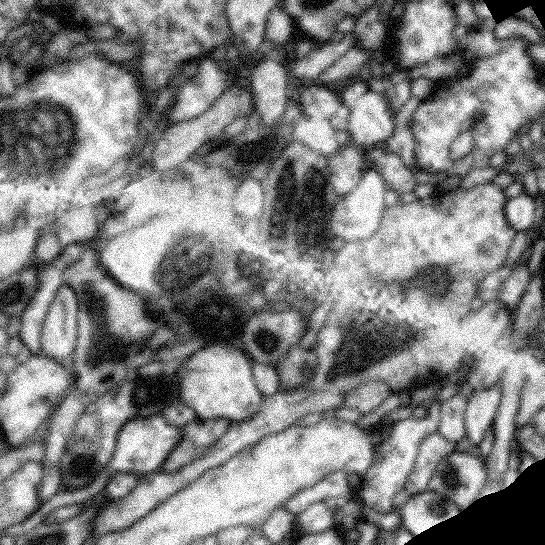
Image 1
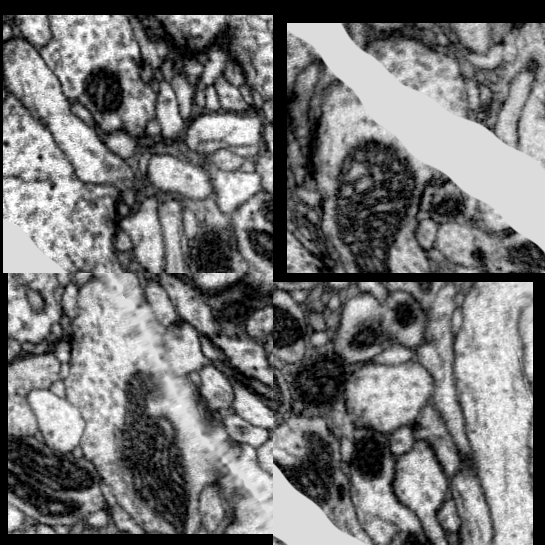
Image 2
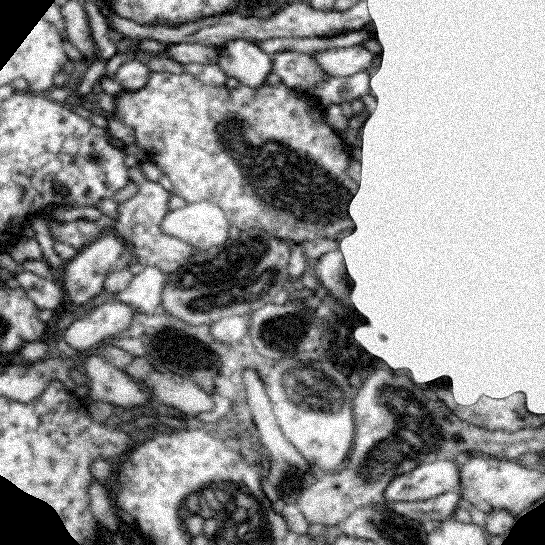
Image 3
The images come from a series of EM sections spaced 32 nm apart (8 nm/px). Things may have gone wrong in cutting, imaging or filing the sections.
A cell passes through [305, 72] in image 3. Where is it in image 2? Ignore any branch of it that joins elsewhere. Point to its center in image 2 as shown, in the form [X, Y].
[217, 391]

